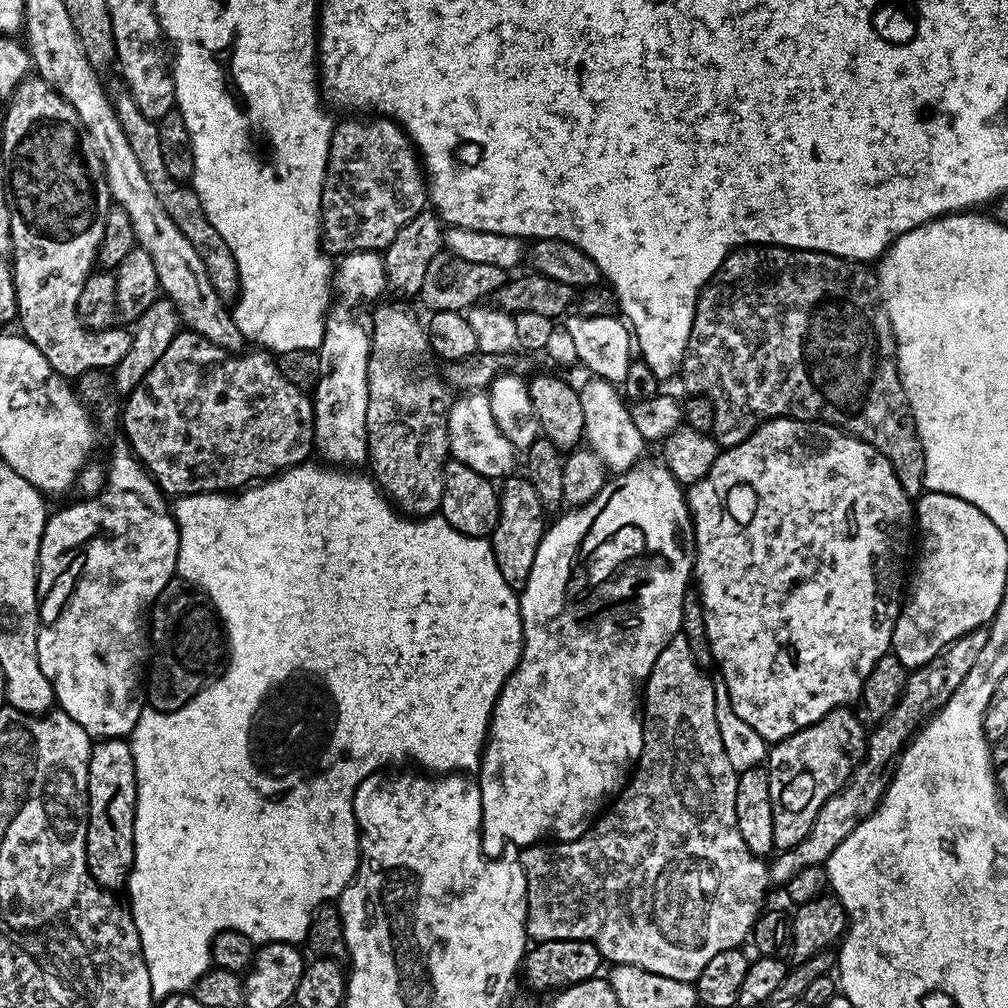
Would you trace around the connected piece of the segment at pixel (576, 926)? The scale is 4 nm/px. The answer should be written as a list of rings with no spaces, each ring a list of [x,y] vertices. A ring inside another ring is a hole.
[[[682,634],[669,636],[666,650],[658,654],[658,658],[652,662],[650,674],[646,677],[642,685],[642,719],[644,722],[644,745],[642,754],[638,758],[638,769],[640,773],[633,775],[627,781],[626,787],[615,797],[616,802],[612,809],[593,823],[587,830],[581,831],[575,838],[565,839],[563,842],[541,842],[539,844],[527,845],[520,852],[520,865],[526,874],[526,890],[528,891],[528,934],[533,941],[541,940],[589,940],[598,946],[601,957],[612,964],[625,964],[626,966],[642,966],[642,970],[650,970],[650,974],[662,974],[666,978],[678,978],[695,982],[698,974],[702,974],[702,969],[713,960],[717,954],[722,954],[722,950],[741,947],[749,939],[752,926],[756,923],[756,917],[760,915],[765,907],[764,895],[770,889],[770,868],[761,857],[752,855],[752,852],[742,842],[742,834],[738,834],[738,818],[734,814],[734,802],[736,801],[736,777],[738,773],[732,768],[730,761],[726,758],[723,750],[721,735],[718,732],[717,719],[714,716],[714,692],[713,677],[708,677],[705,669],[694,658],[690,650],[690,642]],[[668,860],[714,860],[714,862],[688,862],[690,866],[698,868],[724,868],[724,866],[736,866],[740,868],[740,880],[696,880],[694,886],[698,892],[744,892],[744,902],[738,902],[736,908],[726,910],[726,912],[716,912],[716,932],[720,932],[720,942],[696,942],[698,938],[692,938],[682,934],[676,926],[680,922],[678,908],[668,908],[668,900],[676,900],[674,896],[668,898],[672,890],[660,890],[662,882],[656,882],[656,876],[660,868]]]

